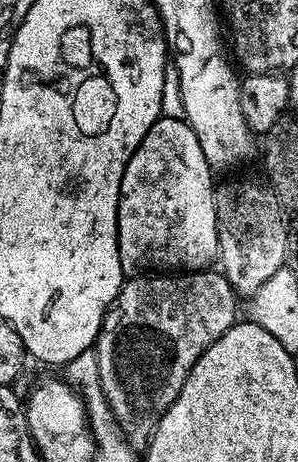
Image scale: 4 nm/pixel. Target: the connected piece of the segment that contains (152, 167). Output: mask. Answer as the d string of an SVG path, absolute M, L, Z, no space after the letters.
M178 118L156 119L142 144L130 156L120 185L120 206L116 210L116 239L125 275L137 272L191 272L211 267L217 261L220 245L216 227L216 196L213 167L202 156L202 144L187 122Z

